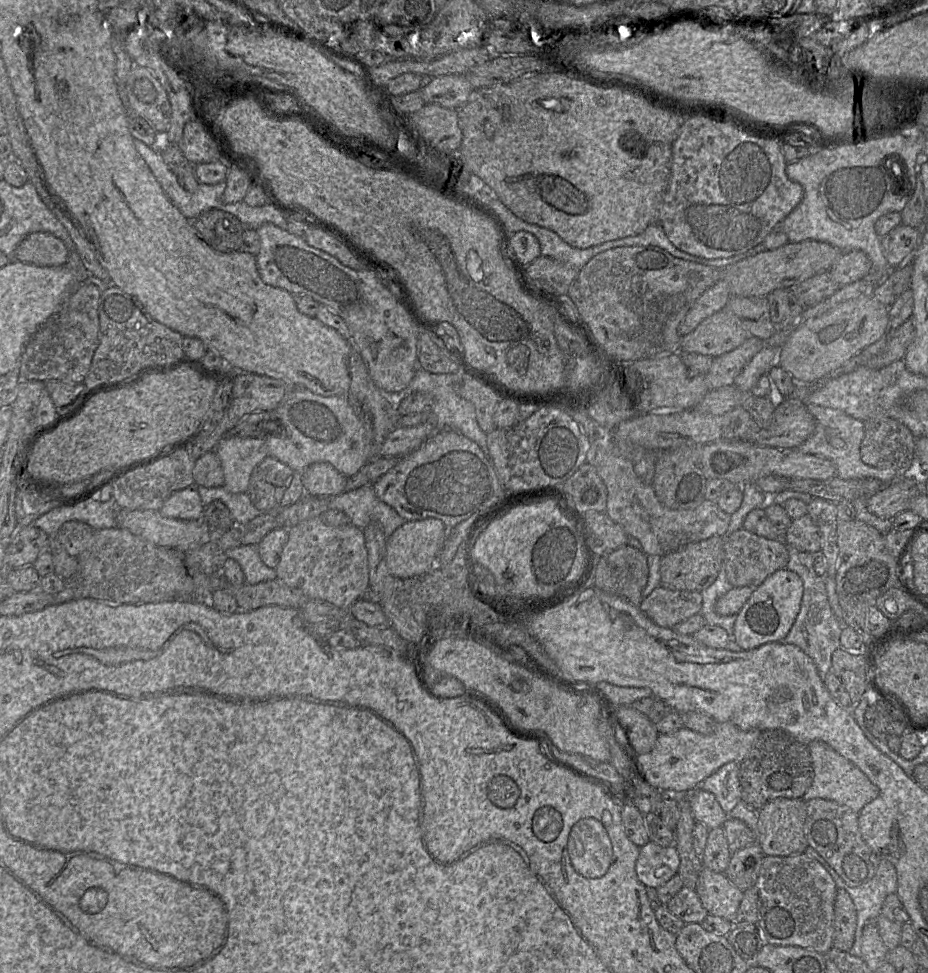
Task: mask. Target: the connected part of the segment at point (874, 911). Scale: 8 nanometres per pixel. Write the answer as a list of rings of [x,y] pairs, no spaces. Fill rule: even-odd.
[[[809,845],[806,855],[817,860],[831,875],[836,886],[844,889],[851,897],[857,911],[857,925],[853,946],[848,951],[856,953],[864,926],[869,919],[877,919],[881,915],[882,905],[886,897],[897,891],[897,872],[894,865],[881,859],[874,877],[866,884],[859,887],[848,886],[836,871]]]

